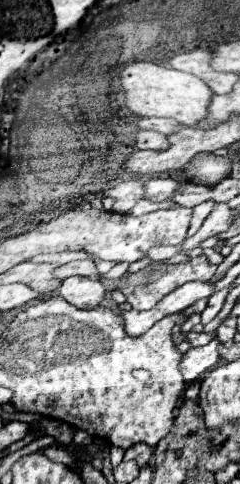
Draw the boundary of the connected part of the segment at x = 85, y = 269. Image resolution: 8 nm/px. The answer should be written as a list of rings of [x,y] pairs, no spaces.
[[[85,259],[85,261],[71,261],[59,269],[55,269],[55,279],[65,279],[67,275],[85,275],[85,277],[91,277],[91,279],[99,279],[99,273],[95,269],[95,263]]]

